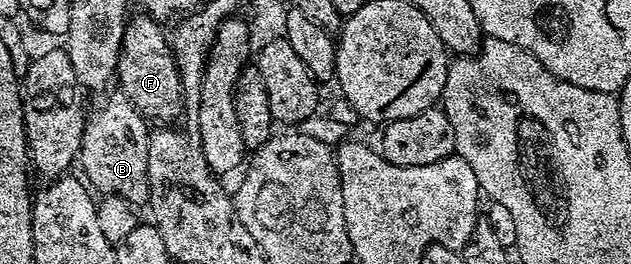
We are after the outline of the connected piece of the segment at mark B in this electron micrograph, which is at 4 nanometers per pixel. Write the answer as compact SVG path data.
M115 92L100 110L95 110L92 114L90 111L89 117L83 123L83 139L77 159L78 169L83 169L82 177L86 185L92 191L100 190L103 196L128 198L123 199L128 203L144 201L147 198L148 137L148 123L122 93Z

